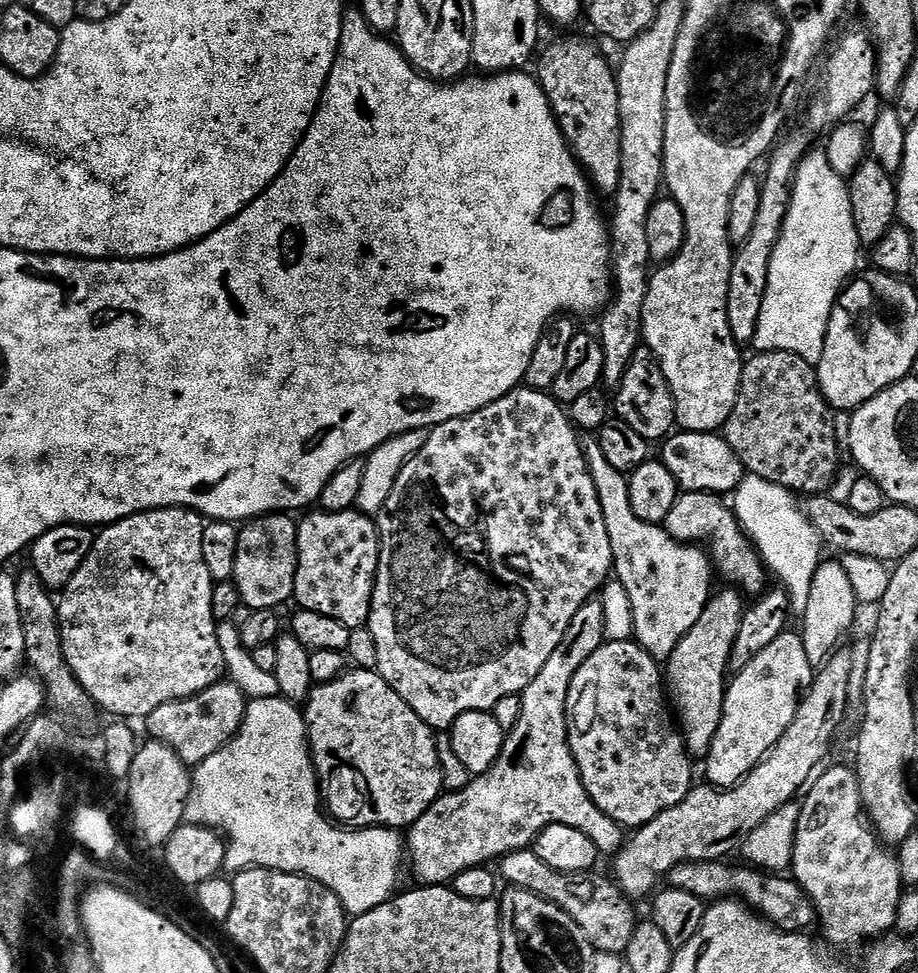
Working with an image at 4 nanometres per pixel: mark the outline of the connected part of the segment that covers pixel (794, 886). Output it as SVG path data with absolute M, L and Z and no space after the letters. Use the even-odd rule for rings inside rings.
M699 860L697 864L680 864L670 873L671 887L686 890L705 902L723 901L739 897L752 912L786 933L807 933L816 920L816 907L810 897L801 890L795 879L784 874L769 874L751 866L743 866L735 872L728 862ZM737 892L737 894L735 894Z

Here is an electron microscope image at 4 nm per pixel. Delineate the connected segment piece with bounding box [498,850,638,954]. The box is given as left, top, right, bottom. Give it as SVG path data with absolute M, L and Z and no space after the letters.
M534 850L511 852L499 861L498 872L503 883L505 880L505 885L525 888L527 892L538 894L570 914L597 952L623 954L630 946L638 917L632 909L633 901L624 895L615 879L608 877L607 880L606 877L596 876L592 872L556 872L546 866L546 862L542 862L542 858L538 858Z

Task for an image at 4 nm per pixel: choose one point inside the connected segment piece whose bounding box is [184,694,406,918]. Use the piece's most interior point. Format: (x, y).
(260, 791)

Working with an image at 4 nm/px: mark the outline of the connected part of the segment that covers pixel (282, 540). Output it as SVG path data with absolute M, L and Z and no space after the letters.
M271 513L247 523L240 531L232 582L249 611L273 611L295 595L299 525L292 518L287 513Z

